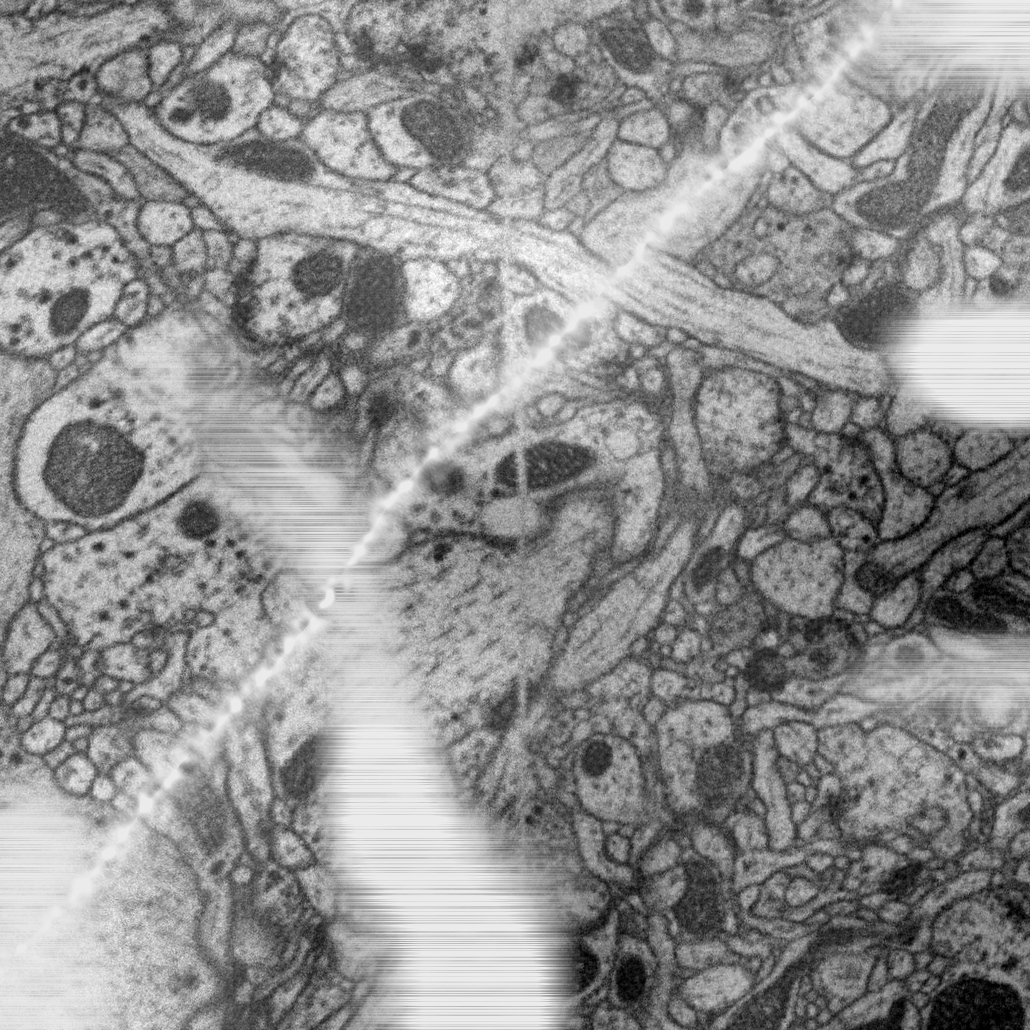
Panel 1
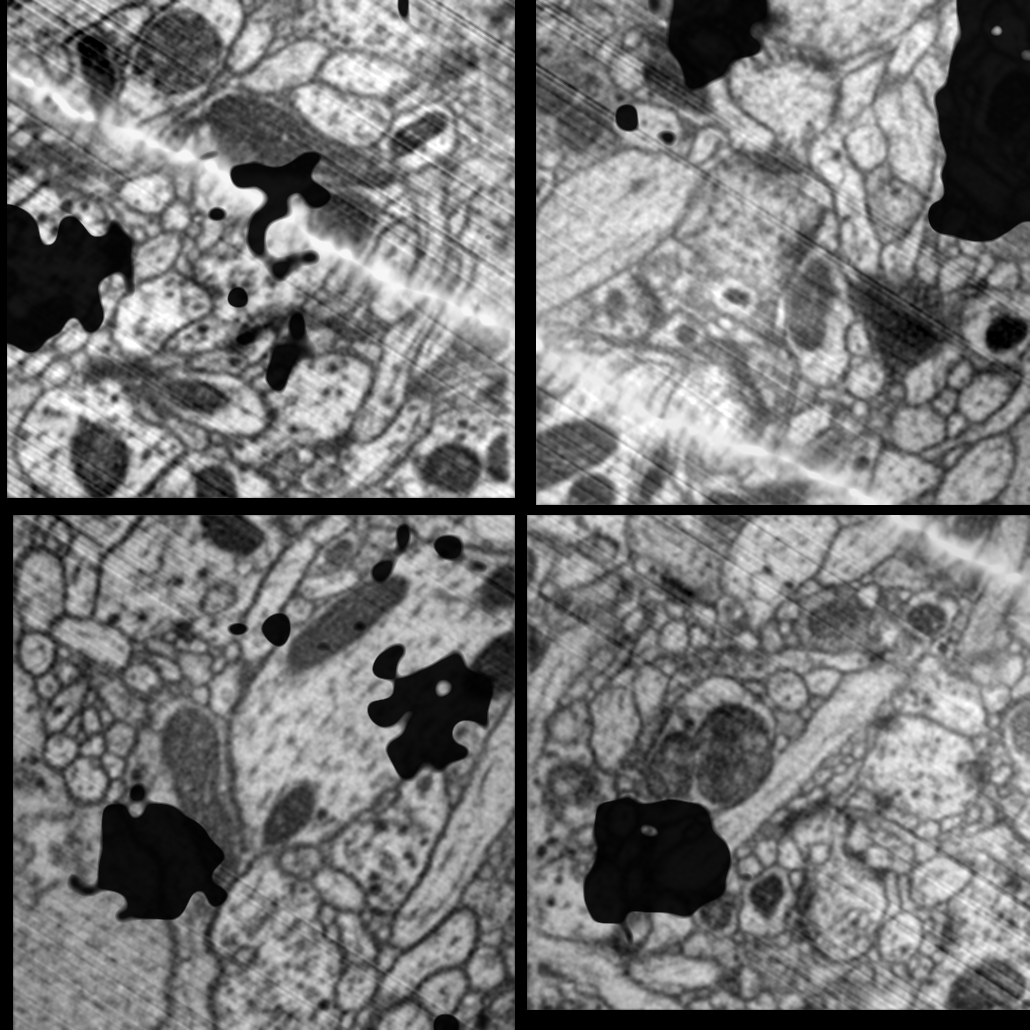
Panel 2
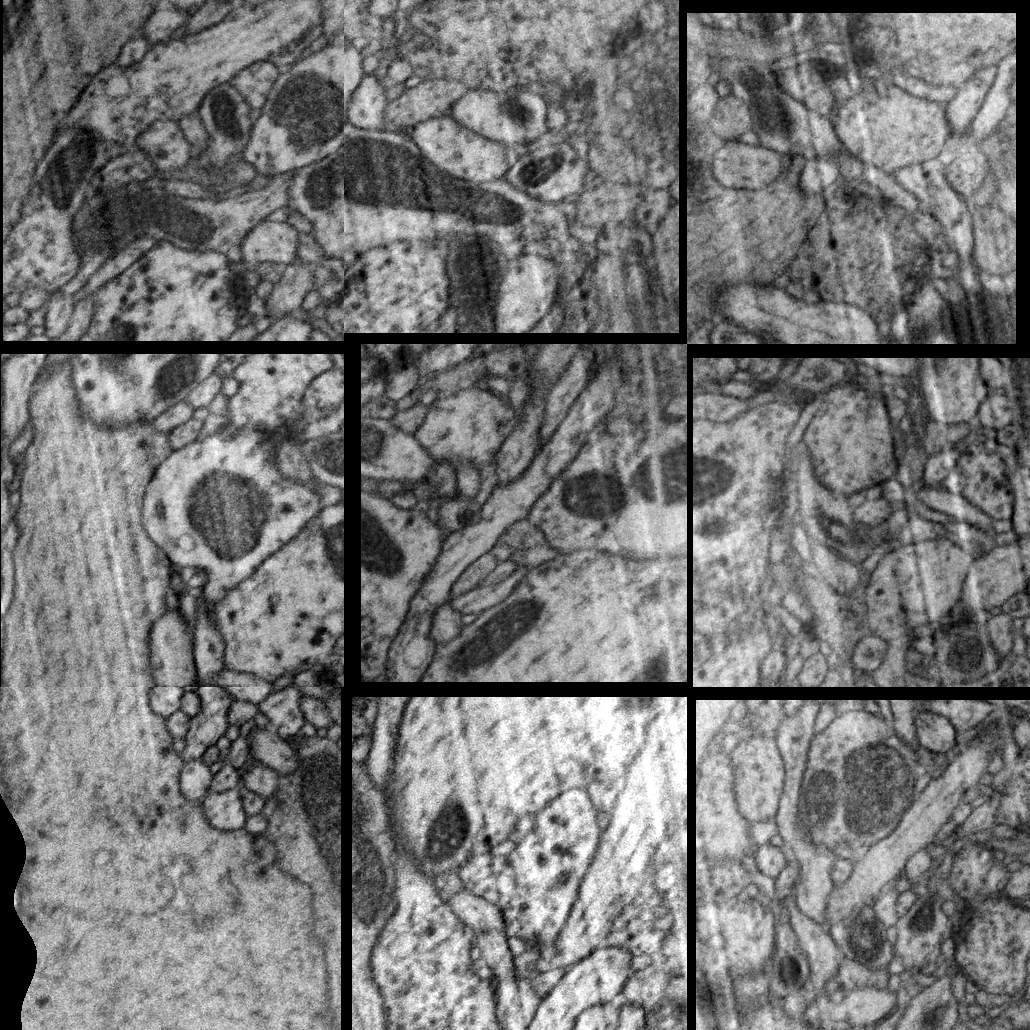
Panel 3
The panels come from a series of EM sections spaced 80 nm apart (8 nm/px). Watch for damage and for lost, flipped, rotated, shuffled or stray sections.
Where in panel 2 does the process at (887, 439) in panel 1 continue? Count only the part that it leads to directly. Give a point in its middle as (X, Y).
(899, 478)

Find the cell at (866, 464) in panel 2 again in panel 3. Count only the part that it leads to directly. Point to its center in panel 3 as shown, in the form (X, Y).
(984, 475)

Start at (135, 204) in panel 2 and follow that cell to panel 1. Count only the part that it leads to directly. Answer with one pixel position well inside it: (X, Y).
(161, 224)

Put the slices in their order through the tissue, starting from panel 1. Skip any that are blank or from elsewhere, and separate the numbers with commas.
1, 3, 2

